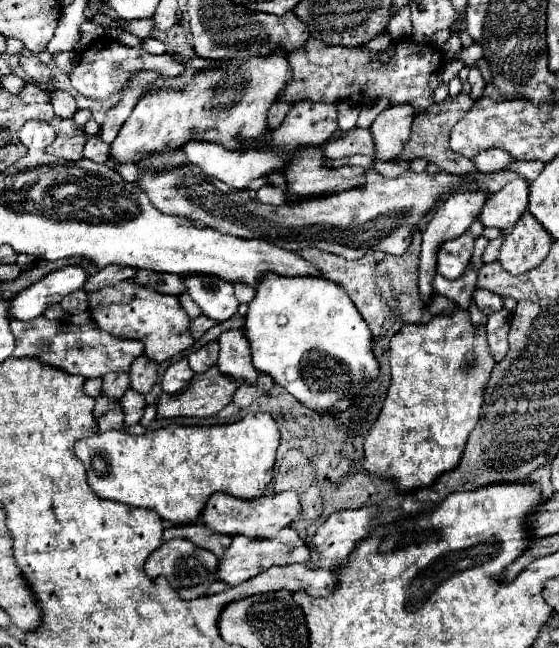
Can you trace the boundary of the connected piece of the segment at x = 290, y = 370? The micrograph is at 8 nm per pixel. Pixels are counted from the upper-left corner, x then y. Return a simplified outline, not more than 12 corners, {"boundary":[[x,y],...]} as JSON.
{"boundary":[[264,273],[252,365],[314,411],[378,377],[346,289]]}

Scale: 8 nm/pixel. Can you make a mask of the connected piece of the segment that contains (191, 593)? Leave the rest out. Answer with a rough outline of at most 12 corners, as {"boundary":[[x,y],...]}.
{"boundary":[[170,539],[144,563],[182,599],[204,597],[216,573],[188,539]]}

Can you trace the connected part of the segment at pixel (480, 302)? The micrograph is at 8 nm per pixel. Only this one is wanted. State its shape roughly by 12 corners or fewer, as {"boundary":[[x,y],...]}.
{"boundary":[[474,291],[474,301],[484,315],[502,309],[502,297],[486,291]]}

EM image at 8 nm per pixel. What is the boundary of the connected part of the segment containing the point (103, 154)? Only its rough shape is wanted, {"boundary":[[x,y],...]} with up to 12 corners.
{"boundary":[[100,135],[86,141],[84,157],[96,163],[110,159],[110,145]]}

